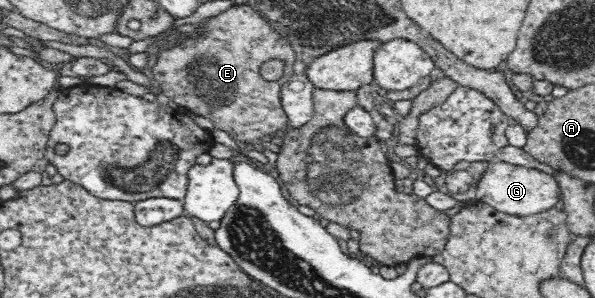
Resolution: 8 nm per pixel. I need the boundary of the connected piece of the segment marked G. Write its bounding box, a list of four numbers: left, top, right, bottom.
[477,160,561,217]

